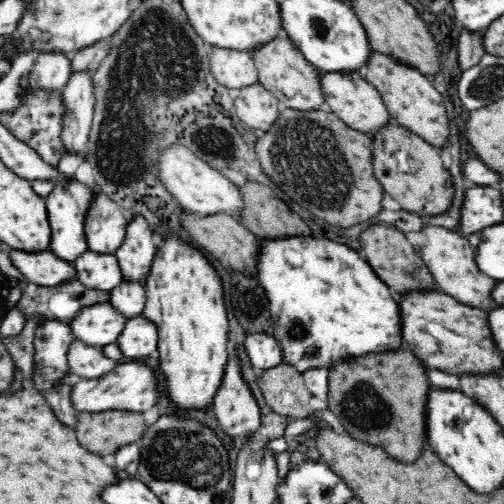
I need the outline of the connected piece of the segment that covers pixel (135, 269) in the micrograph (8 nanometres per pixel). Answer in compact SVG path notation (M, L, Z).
M140 214L134 215L126 228L124 244L114 255L118 259L124 279L144 283L157 252L152 229Z

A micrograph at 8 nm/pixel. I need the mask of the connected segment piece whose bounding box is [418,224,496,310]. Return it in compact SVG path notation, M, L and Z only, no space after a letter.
M433 224L424 226L422 232L426 234L428 243L425 247L418 249L418 252L422 255L424 264L430 269L438 290L462 304L474 306L474 308L482 308L482 310L496 308L496 304L492 300L492 290L494 290L496 280L488 278L486 274L482 274L476 268L474 249L470 242L464 238L466 235Z

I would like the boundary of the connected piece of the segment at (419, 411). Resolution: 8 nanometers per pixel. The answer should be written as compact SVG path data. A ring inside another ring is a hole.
M406 347L370 352L332 364L328 369L327 401L352 438L384 448L400 463L414 463L426 444L426 400L432 385L427 367Z

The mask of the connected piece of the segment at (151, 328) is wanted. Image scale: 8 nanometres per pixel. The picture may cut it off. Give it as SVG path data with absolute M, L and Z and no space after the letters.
M142 315L130 318L117 342L126 361L148 356L157 349L158 331L156 331L156 325Z

